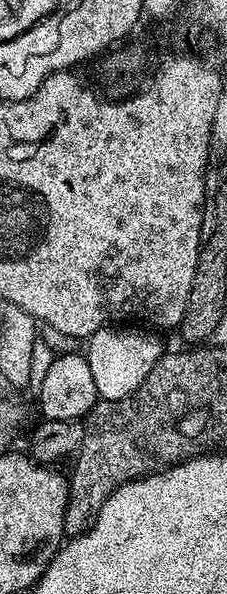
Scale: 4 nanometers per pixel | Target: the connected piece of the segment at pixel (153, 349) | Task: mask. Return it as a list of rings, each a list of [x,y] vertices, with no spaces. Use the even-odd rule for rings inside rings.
[[[116,323],[109,324],[86,341],[86,356],[94,374],[94,387],[105,401],[129,397],[166,352],[166,346],[155,337],[155,332],[143,333],[140,329],[119,329],[118,326]]]

